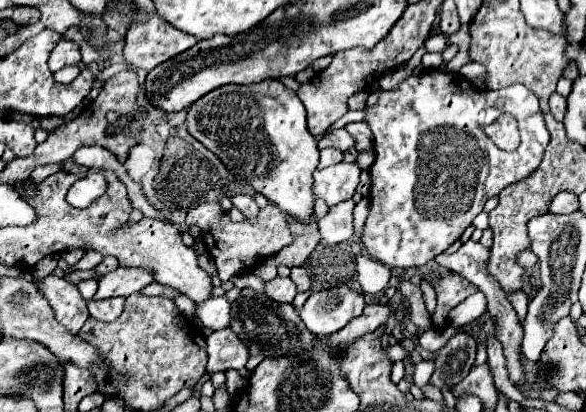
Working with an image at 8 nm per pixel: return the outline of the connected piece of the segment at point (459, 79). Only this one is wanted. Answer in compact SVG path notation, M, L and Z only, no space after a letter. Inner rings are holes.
M440 70L408 76L394 92L382 90L378 104L368 108L364 120L370 124L374 134L376 160L368 170L372 178L368 196L370 214L364 224L362 244L374 260L396 268L424 266L434 256L442 254L482 212L488 198L496 196L508 184L526 178L540 166L542 152L550 140L538 100L522 84L514 84L496 92L480 92L464 76ZM504 112L516 116L518 120L520 146L514 152L500 150L484 134L484 128Z

